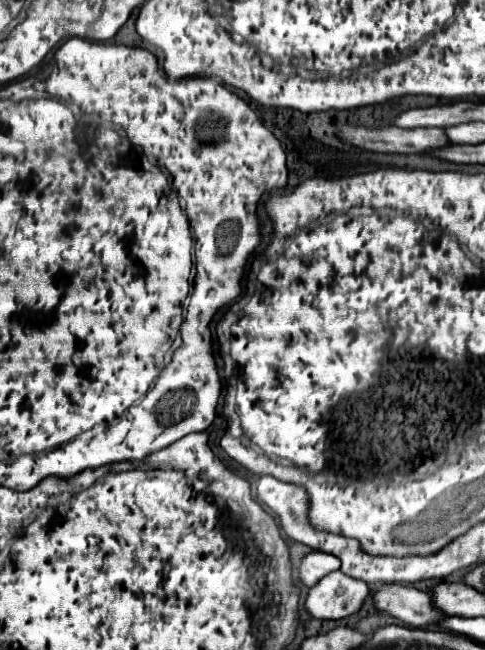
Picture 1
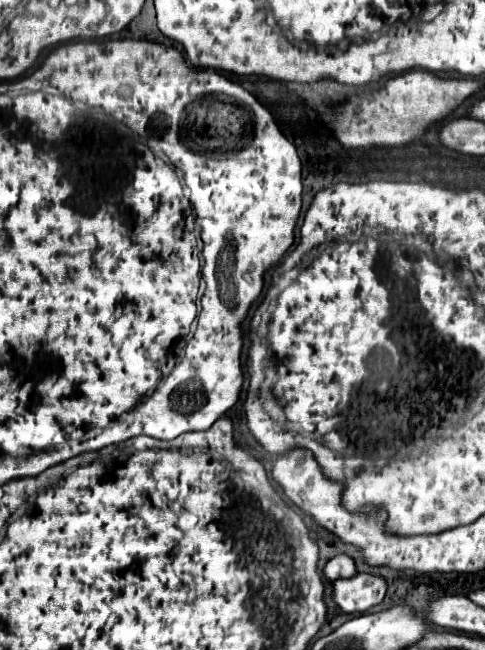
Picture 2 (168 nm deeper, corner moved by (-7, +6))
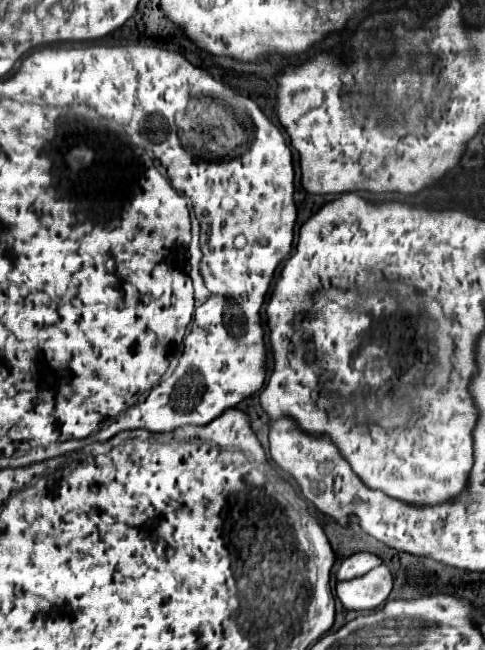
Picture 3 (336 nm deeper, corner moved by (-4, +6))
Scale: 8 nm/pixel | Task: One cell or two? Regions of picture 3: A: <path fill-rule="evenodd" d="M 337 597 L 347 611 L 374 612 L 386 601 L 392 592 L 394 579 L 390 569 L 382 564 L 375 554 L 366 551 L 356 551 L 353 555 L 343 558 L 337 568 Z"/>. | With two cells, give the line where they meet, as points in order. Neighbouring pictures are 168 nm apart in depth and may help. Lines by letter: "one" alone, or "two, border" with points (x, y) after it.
A: two, border (381, 564), (361, 575), (339, 581)

